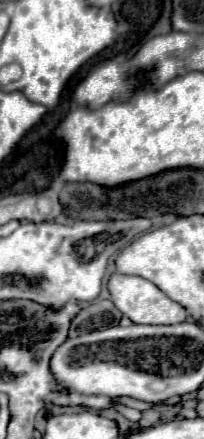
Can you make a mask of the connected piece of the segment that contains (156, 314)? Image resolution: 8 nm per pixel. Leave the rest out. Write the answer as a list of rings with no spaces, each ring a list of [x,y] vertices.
[[[114,273],[108,281],[108,291],[112,295],[112,303],[122,311],[122,315],[126,315],[132,323],[148,323],[148,325],[174,325],[174,323],[182,323],[186,321],[188,313],[186,309],[172,301],[170,297],[166,297],[154,283],[142,279],[142,277],[134,277],[134,275],[120,275]]]

